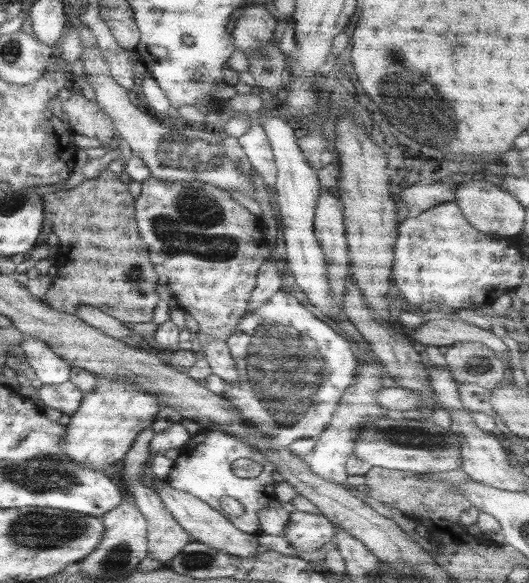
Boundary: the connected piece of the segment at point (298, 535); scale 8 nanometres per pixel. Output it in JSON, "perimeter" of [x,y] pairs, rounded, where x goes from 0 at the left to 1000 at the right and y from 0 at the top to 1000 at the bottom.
{"perimeter":[[[561,877],[548,880],[535,921],[560,945],[592,947],[628,928],[635,902],[603,878]]]}

